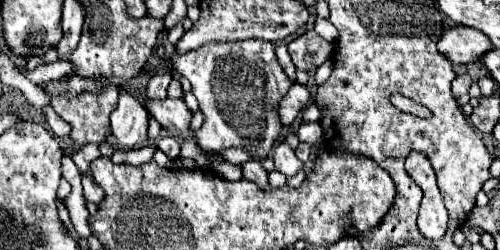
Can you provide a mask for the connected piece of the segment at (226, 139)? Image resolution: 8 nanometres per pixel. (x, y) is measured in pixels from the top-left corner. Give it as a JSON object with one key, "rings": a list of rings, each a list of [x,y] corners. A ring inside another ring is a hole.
{"rings":[[[240,40],[228,44],[206,44],[186,54],[174,52],[170,66],[190,80],[192,94],[204,114],[204,124],[196,132],[198,144],[206,152],[224,148],[244,148],[254,158],[266,158],[280,134],[278,102],[292,82],[282,72],[274,44],[264,40]]]}

